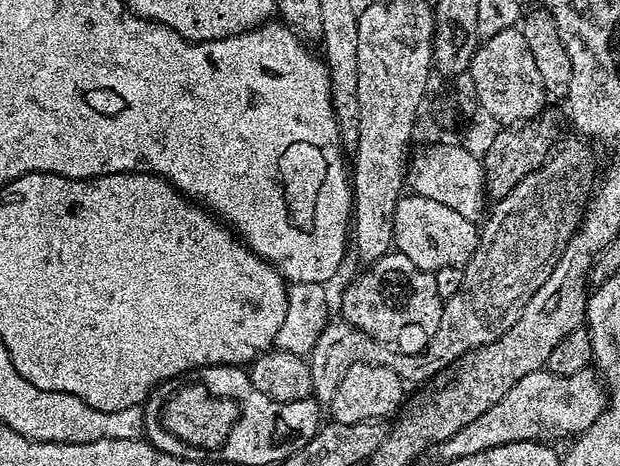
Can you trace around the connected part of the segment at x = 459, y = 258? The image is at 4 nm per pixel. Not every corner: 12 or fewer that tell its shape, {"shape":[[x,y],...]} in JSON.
{"shape":[[400,195],[394,247],[423,271],[462,268],[480,225],[433,198]]}

